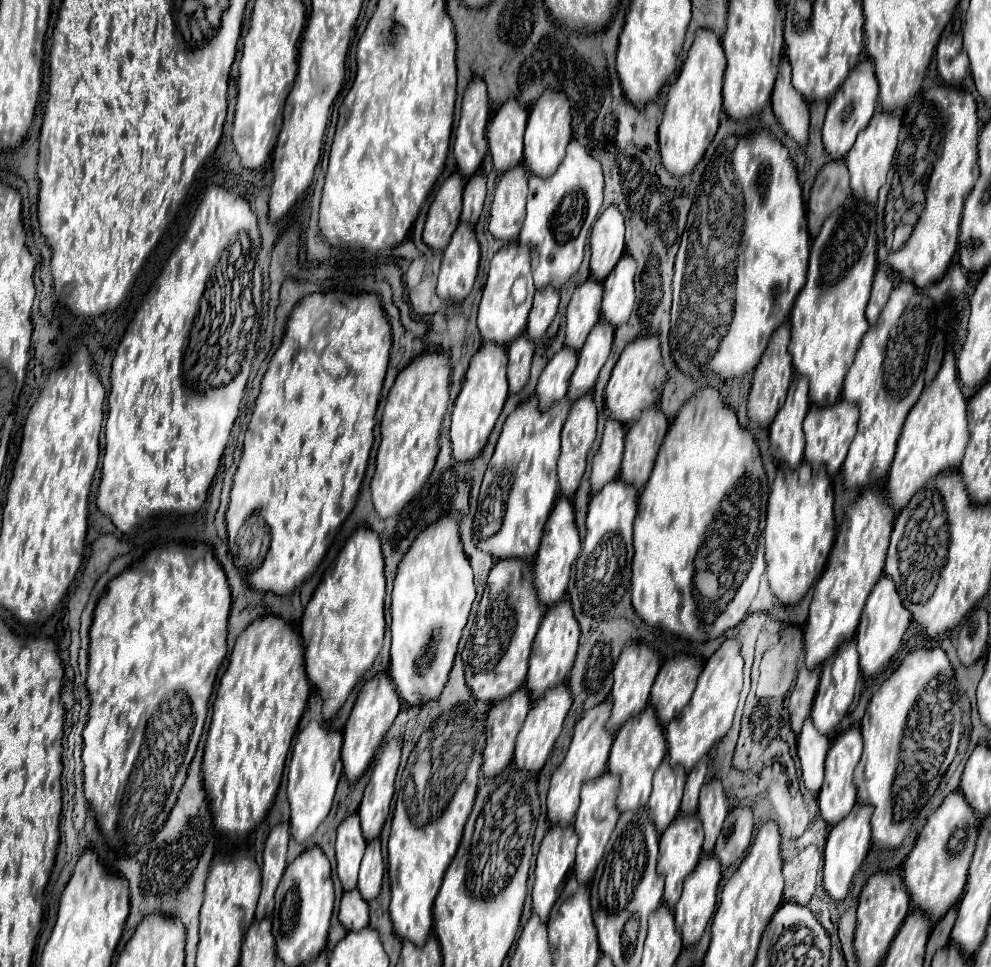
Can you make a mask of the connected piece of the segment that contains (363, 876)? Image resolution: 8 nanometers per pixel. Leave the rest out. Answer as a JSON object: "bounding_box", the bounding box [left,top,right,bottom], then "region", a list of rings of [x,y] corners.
{"bounding_box":[358,839,384,901],"region":[[[372,839],[366,845],[366,853],[362,857],[358,873],[358,891],[366,901],[372,901],[380,893],[382,875],[384,875],[384,863],[380,853],[380,841]]]}

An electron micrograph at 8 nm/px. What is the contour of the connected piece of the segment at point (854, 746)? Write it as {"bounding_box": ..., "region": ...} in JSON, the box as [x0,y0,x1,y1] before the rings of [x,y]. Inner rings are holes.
{"bounding_box":[818,727,862,825],"region":[[[850,727],[848,731],[840,733],[834,741],[832,747],[826,755],[826,777],[824,777],[824,785],[818,793],[818,807],[820,807],[820,815],[824,817],[824,821],[828,821],[828,825],[838,823],[842,817],[846,817],[850,813],[850,809],[856,803],[856,785],[852,781],[852,773],[860,761],[862,755],[862,735],[858,727]]]}

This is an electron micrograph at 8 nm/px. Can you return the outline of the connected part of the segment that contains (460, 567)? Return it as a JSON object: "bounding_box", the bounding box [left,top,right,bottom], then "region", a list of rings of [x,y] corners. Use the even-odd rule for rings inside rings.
{"bounding_box":[390,511,476,705],"region":[[[452,511],[450,515],[442,515],[430,523],[430,527],[422,529],[398,563],[394,577],[390,603],[390,679],[394,681],[398,695],[408,705],[422,705],[430,699],[436,699],[438,691],[442,691],[446,685],[458,641],[476,595],[472,583],[472,567],[460,543],[460,519],[462,515],[458,511]],[[432,637],[438,639],[438,647],[434,647],[434,663],[428,667],[426,675],[420,675],[414,671],[414,663]]]}

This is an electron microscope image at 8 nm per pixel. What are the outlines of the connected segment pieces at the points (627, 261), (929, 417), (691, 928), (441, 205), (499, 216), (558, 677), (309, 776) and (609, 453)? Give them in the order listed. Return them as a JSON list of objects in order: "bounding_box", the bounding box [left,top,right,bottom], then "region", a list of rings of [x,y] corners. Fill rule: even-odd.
[{"bounding_box":[602,253,636,327],"region":[[[626,253],[602,283],[604,285],[602,317],[614,327],[626,323],[634,307],[634,273],[636,261],[632,255]]]},{"bounding_box":[886,349,968,511],"region":[[[948,349],[938,375],[922,391],[920,399],[910,409],[910,413],[904,421],[904,429],[898,439],[896,457],[892,461],[888,485],[886,485],[890,503],[894,503],[894,509],[900,511],[918,489],[922,489],[930,479],[934,479],[934,475],[938,475],[946,469],[958,469],[966,443],[968,443],[966,399],[958,387],[954,351]]]},{"bounding_box":[674,855,722,945],"region":[[[706,855],[698,861],[698,867],[686,877],[684,883],[684,891],[680,901],[674,907],[674,917],[676,917],[676,927],[682,933],[682,941],[684,945],[694,945],[698,943],[698,939],[702,937],[710,917],[714,915],[716,909],[716,893],[718,893],[718,883],[722,877],[722,865],[714,855]]]},{"bounding_box":[424,171,464,251],"region":[[[456,171],[440,185],[434,201],[430,203],[424,227],[424,243],[434,251],[444,249],[444,245],[450,241],[450,235],[454,233],[454,227],[458,225],[462,209],[462,187],[464,177]]]},{"bounding_box":[490,163,528,241],"region":[[[524,163],[508,169],[496,183],[492,209],[490,209],[490,233],[496,239],[510,241],[518,239],[522,229],[522,219],[526,215],[526,187],[528,167]]]},{"bounding_box":[526,599,580,699],"region":[[[562,599],[554,607],[548,607],[548,611],[542,617],[542,623],[538,627],[538,633],[534,637],[530,665],[528,665],[526,689],[530,691],[532,699],[538,699],[538,695],[542,695],[546,689],[556,687],[558,683],[564,683],[568,679],[570,667],[576,657],[576,649],[578,649],[578,637],[580,637],[580,627],[578,627],[578,621],[574,619],[570,601]]]},{"bounding_box":[288,719,342,843],"region":[[[314,719],[296,735],[288,771],[288,803],[292,809],[290,833],[298,843],[312,837],[312,833],[330,813],[336,783],[342,773],[340,747],[342,747],[342,733],[334,729],[332,731],[324,729]]]},{"bounding_box":[590,419,626,493],"region":[[[616,419],[606,421],[600,449],[592,461],[592,475],[590,475],[592,493],[598,491],[598,487],[606,485],[610,479],[618,477],[622,451],[624,451],[624,435],[626,435],[626,425],[618,423]]]}]

